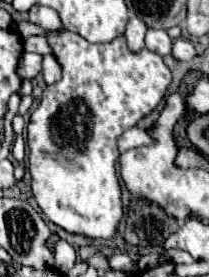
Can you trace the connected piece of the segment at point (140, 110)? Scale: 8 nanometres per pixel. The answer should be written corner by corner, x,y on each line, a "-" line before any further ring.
17,26
17,30
23,38
43,34
63,68
63,78
45,88
43,100
27,126
33,198
43,218
65,232
113,240
123,218
115,170
117,136
133,128
165,98
171,70
151,50
131,54
123,36
109,44
91,44
69,30
61,34
45,34
39,26

